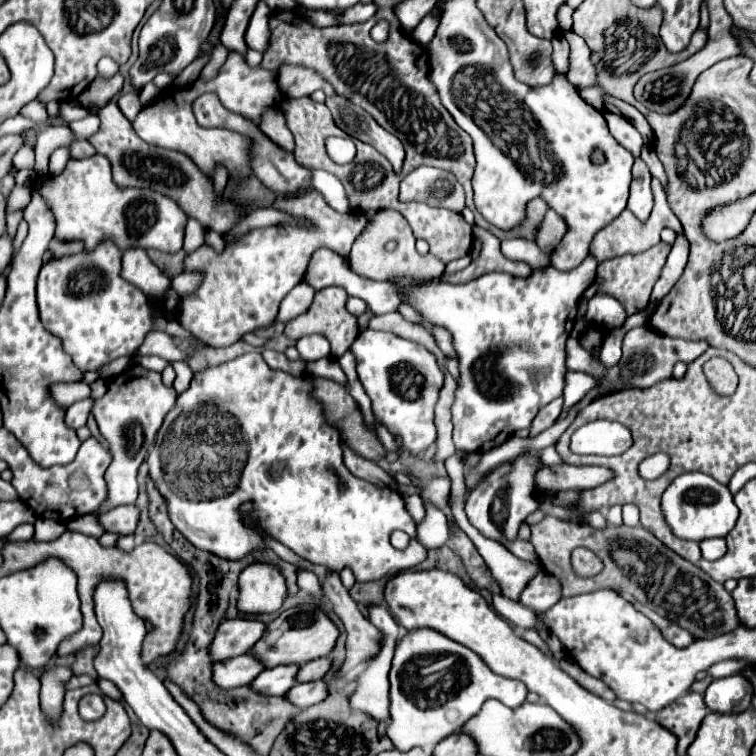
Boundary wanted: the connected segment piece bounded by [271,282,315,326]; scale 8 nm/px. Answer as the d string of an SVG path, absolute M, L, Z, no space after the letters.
M307 282L297 284L297 286L283 298L281 308L279 308L279 314L277 314L277 318L275 318L275 322L273 322L271 326L279 324L279 322L289 322L289 320L293 320L295 316L303 314L303 312L309 308L309 304L313 302L313 296L315 296L313 286L309 286Z

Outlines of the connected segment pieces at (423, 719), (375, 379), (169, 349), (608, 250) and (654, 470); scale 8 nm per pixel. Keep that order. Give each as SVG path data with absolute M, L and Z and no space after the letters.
M417 628L397 640L389 682L391 724L387 726L387 736L401 752L415 746L433 750L437 742L473 718L487 698L497 698L505 706L517 708L527 696L527 688L519 680L497 676L473 650L433 628Z
M369 328L357 336L351 352L357 360L359 380L373 402L377 422L383 424L391 436L401 438L403 448L411 452L411 456L423 454L435 442L433 406L443 386L443 372L435 356L417 342Z
M151 332L149 336L145 336L135 356L159 356L169 362L185 360L185 354L173 344L171 336L165 332Z
M655 177L652 178L651 188L653 194L655 194L655 210L651 212L651 216L649 216L645 222L641 222L631 210L625 209L625 212L621 212L611 224L607 224L607 228L601 228L601 230L595 234L595 240L593 240L593 244L591 244L591 252L597 256L599 262L601 262L601 260L607 260L607 258L611 258L611 256L635 254L635 250L643 250L643 252L649 250L651 246L655 246L655 244L661 242L659 232L661 232L663 228L667 228L667 226L673 228L676 233L684 235L684 230L681 228L677 216L671 212L669 204L667 204L663 186L661 186L661 182Z
M657 454L653 458L647 458L639 464L639 472L643 478L657 478L667 470L667 456L665 454Z

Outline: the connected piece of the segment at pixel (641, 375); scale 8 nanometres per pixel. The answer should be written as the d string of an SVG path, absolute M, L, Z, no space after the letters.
M637 326L637 328L631 328L623 338L623 356L619 360L619 376L623 382L631 384L633 388L649 388L655 382L669 378L673 364L677 360L689 364L695 358L699 358L707 348L709 348L709 344L703 340L693 342L693 340L671 338L671 336L657 334L649 326Z

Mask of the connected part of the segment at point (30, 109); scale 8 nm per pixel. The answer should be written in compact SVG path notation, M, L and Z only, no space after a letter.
M38 99L25 105L21 109L20 114L36 122L39 128L47 128L47 124L45 124L45 120L48 118L46 106L42 102L39 102Z

